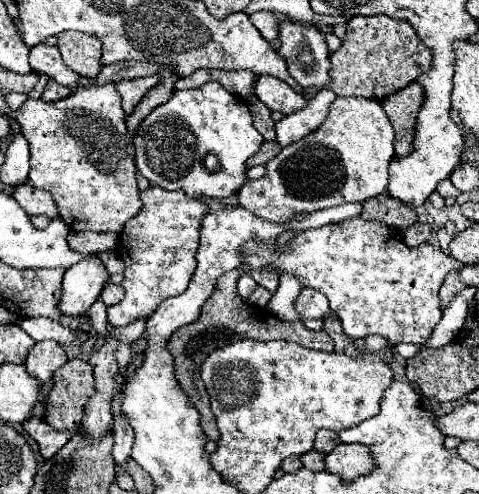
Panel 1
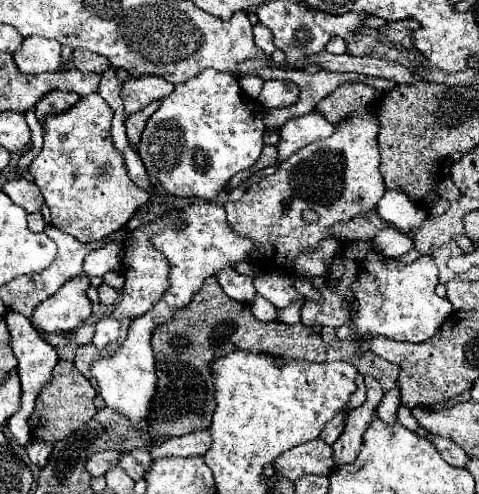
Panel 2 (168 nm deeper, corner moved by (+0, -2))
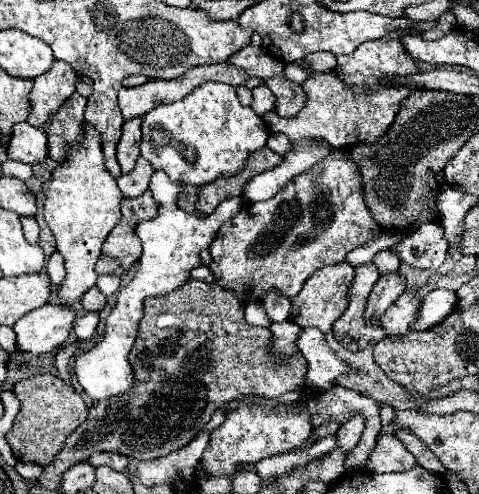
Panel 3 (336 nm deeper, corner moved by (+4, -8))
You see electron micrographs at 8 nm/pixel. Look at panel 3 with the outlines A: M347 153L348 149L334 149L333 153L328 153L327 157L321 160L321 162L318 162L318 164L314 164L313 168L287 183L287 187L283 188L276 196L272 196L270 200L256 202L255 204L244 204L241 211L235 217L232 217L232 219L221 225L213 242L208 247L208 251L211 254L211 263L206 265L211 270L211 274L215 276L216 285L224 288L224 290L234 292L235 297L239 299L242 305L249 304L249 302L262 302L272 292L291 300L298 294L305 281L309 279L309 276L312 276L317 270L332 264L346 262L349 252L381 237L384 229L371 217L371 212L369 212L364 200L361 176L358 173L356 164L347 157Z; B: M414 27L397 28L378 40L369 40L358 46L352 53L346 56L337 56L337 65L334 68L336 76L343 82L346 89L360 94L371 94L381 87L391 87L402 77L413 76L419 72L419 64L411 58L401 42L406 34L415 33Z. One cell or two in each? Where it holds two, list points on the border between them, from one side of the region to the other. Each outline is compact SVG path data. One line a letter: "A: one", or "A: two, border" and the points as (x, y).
A: one
B: one

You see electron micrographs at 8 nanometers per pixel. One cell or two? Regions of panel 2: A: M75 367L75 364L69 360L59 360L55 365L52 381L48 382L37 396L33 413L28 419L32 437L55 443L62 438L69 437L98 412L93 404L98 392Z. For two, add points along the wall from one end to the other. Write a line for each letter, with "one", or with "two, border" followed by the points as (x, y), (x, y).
A: one

